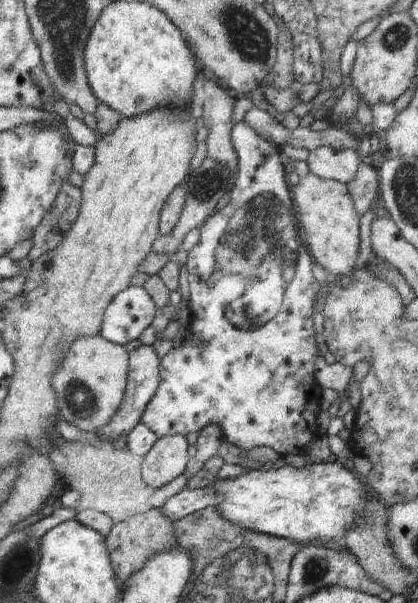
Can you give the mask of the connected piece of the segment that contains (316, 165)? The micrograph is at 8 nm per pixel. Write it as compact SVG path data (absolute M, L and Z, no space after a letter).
M320 146L309 151L307 158L309 171L325 180L336 180L347 184L355 180L361 164L355 149L334 149Z

